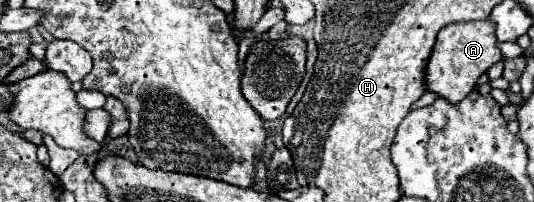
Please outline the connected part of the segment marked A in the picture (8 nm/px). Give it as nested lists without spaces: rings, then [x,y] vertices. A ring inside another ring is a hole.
[[[487,18],[487,20],[449,24],[439,30],[437,42],[433,46],[431,62],[427,64],[429,90],[437,92],[441,98],[447,98],[449,102],[461,102],[475,88],[479,76],[485,74],[499,58],[501,58],[501,50],[497,48],[493,20]]]

